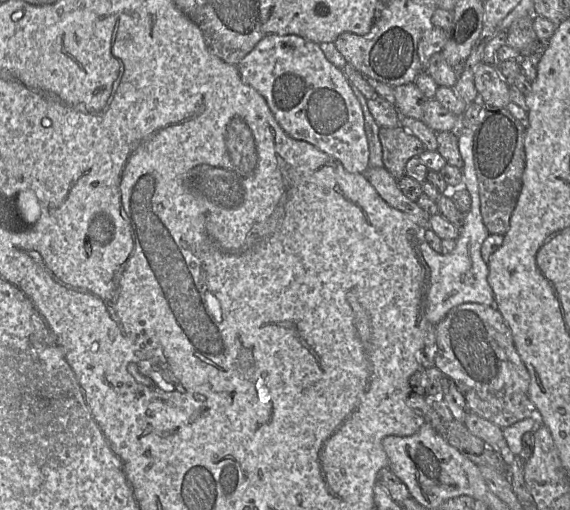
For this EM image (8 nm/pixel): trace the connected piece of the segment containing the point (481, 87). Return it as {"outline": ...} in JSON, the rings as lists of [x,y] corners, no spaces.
{"outline":[[[481,62],[474,70],[474,85],[478,101],[484,107],[506,108],[510,100],[510,86],[500,77],[493,65]]]}

